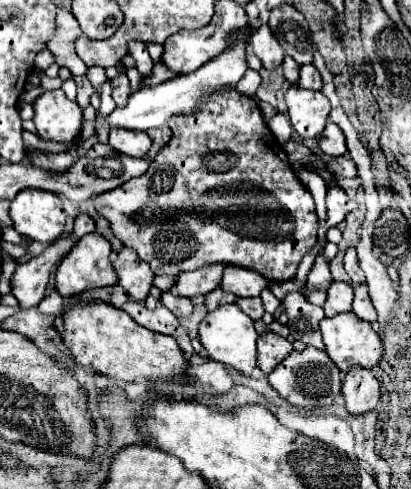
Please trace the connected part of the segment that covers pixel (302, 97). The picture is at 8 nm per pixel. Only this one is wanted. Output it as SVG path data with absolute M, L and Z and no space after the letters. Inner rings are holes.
M289 87L285 91L285 103L291 125L303 139L319 137L323 133L331 111L331 103L321 91Z

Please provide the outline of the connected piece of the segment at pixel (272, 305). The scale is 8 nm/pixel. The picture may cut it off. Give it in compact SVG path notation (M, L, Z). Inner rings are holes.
M267 287L263 293L261 293L261 299L263 299L263 303L265 303L265 311L267 313L275 313L275 309L279 307L279 299L273 295L273 291Z

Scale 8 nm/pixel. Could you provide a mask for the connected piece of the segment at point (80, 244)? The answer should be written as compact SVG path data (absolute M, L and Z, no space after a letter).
M89 233L89 235L81 237L75 243L75 247L65 255L61 265L57 267L55 289L59 291L59 295L61 297L75 297L75 295L89 291L89 289L117 285L117 275L115 275L115 269L113 269L109 255L111 255L111 243L107 239L103 239L99 233Z

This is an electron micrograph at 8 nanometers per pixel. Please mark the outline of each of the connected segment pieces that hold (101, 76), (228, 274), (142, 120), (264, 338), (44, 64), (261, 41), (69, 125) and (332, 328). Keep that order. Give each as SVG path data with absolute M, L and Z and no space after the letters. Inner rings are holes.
M99 66L89 67L86 76L96 89L107 81L105 70Z
M235 265L225 267L223 281L221 281L223 289L227 289L239 297L257 297L267 285L269 285L269 281L265 281L265 277L261 277L259 273L255 273L251 269L235 267Z
M241 31L241 33L235 33L235 35L231 37L231 41L233 41L233 45L231 45L225 53L221 53L217 59L209 61L207 65L199 67L195 73L179 75L179 77L169 79L169 81L161 83L161 85L155 85L155 87L143 87L143 89L131 93L131 97L129 97L129 105L123 107L123 109L115 109L115 111L109 115L109 119L107 119L109 125L119 125L119 127L127 127L127 129L141 129L141 131L147 131L147 129L151 129L151 127L159 127L159 125L167 123L167 121L169 121L171 117L175 117L175 115L189 115L189 113L193 113L193 111L197 109L197 105L199 105L205 97L209 97L209 95L221 91L221 89L225 89L225 87L231 87L231 89L233 89L233 87L237 85L237 81L243 77L243 73L247 71L247 63L245 63L247 35L243 35L243 31Z
M265 331L257 339L257 367L271 373L279 361L283 361L293 351L293 345L271 331Z
M43 49L35 57L35 68L46 70L54 63L54 57L48 49Z
M261 25L253 35L251 35L251 45L255 55L261 59L265 69L275 69L283 63L283 47L279 45L279 41L273 37L273 31L269 29L269 25Z
M61 89L45 91L35 101L35 119L33 119L37 133L45 141L61 141L63 145L69 145L69 141L77 141L81 137L81 125L83 125L83 111L75 101L69 101Z
M353 311L337 313L333 317L325 317L321 321L321 333L323 333L327 355L333 359L333 363L343 373L347 373L353 365L359 365L359 367L365 367L365 369L373 369L373 367L379 365L379 361L383 357L383 343L381 343L379 333L371 327L371 323L361 321Z

